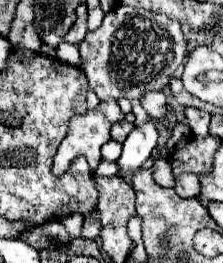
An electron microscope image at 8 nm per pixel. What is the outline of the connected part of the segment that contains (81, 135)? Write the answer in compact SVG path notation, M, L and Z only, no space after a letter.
M113 99L111 101L101 101L95 109L89 109L83 115L73 115L69 119L69 123L67 123L67 135L65 135L63 143L59 145L59 149L57 149L57 155L55 155L55 161L53 161L53 173L61 175L61 171L67 169L69 163L75 157L79 157L79 155L85 155L87 161L89 161L89 165L91 165L91 171L95 171L97 165L99 165L99 161L101 161L101 147L111 139L111 135L109 135L111 125L117 123L117 121L121 121L123 117L125 115L121 113L117 101L113 101Z

